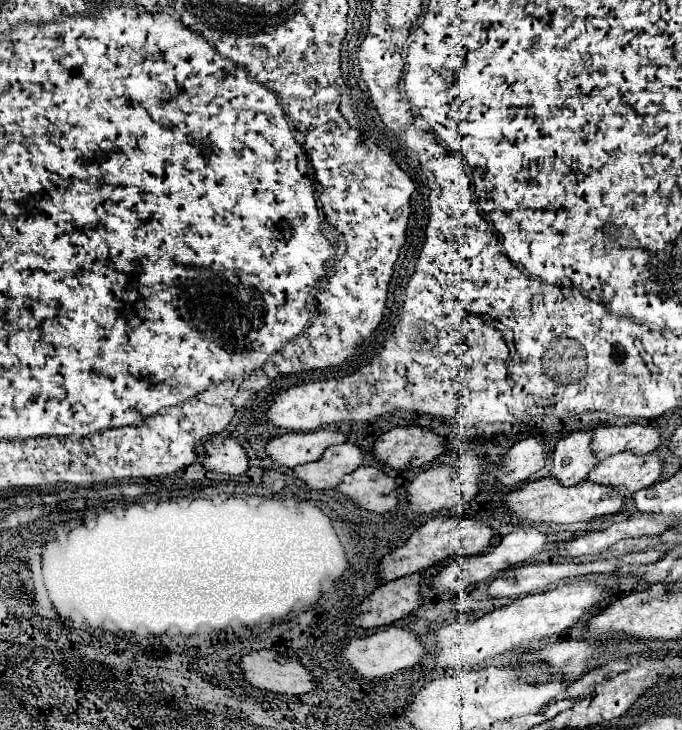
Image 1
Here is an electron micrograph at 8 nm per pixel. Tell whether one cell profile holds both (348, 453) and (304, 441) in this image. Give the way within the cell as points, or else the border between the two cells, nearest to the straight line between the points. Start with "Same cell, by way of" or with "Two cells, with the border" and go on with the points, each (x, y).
Two cells, with the border (292, 467), (315, 462), (315, 460), (321, 458), (323, 452), (329, 446), (344, 444), (348, 441)

